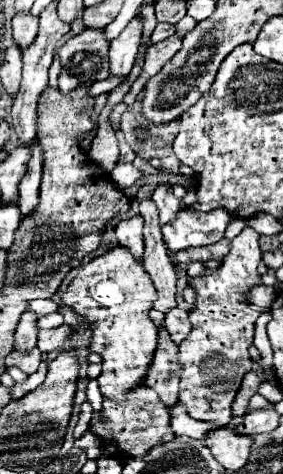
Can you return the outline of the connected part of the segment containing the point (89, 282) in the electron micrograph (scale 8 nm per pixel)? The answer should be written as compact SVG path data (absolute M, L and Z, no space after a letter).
M115 247L87 263L83 273L75 277L61 295L63 305L89 319L89 327L93 331L91 349L103 357L103 373L97 383L107 399L123 401L129 391L145 383L147 369L157 349L157 327L149 319L155 295L157 291L153 289L143 265L137 265L129 249L121 247Z

